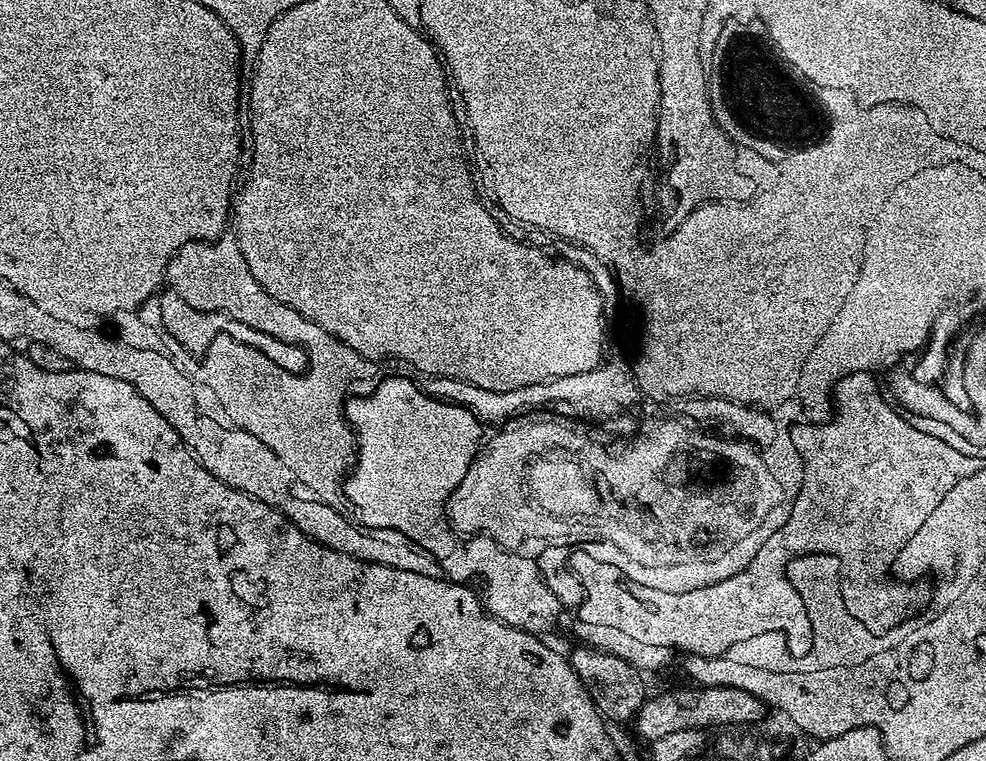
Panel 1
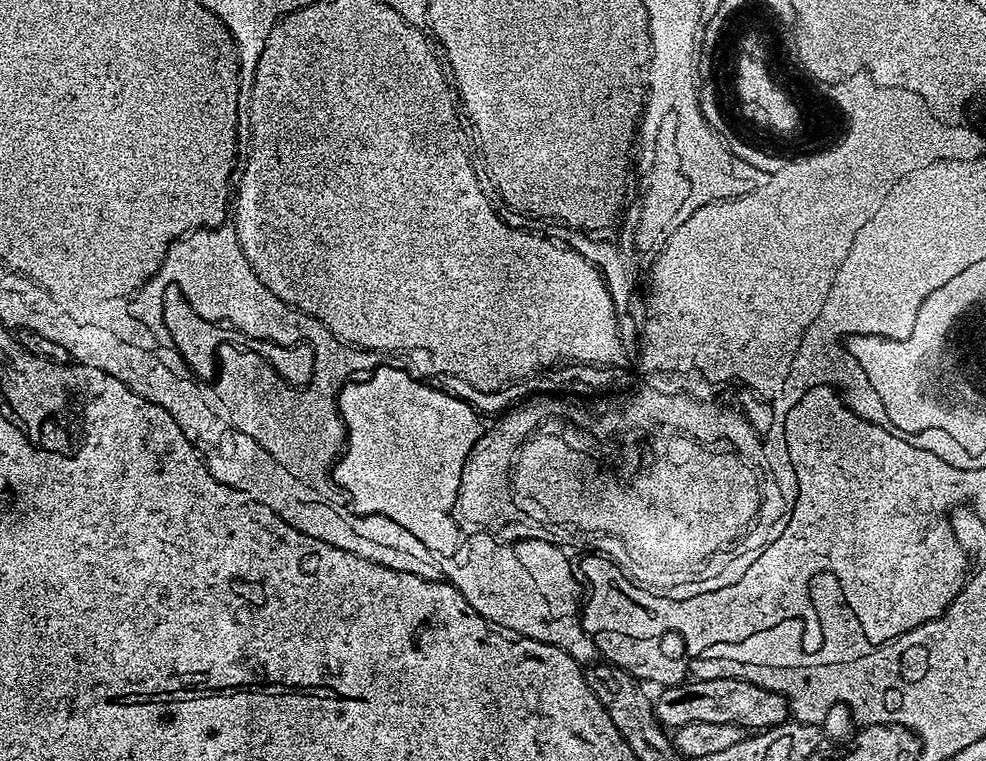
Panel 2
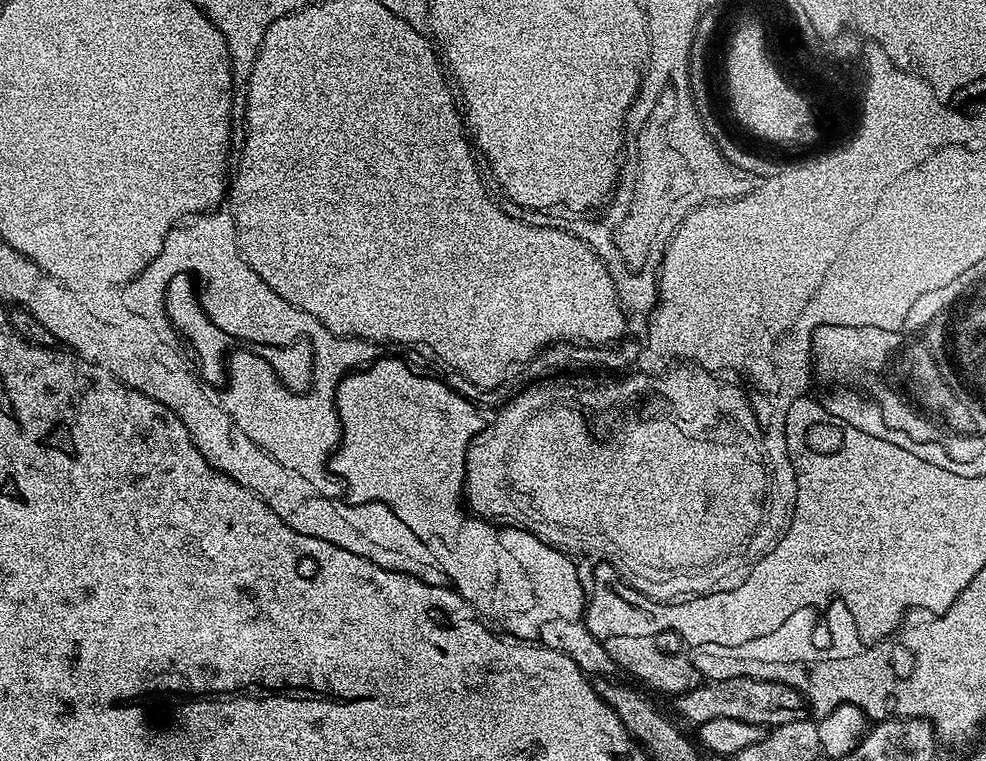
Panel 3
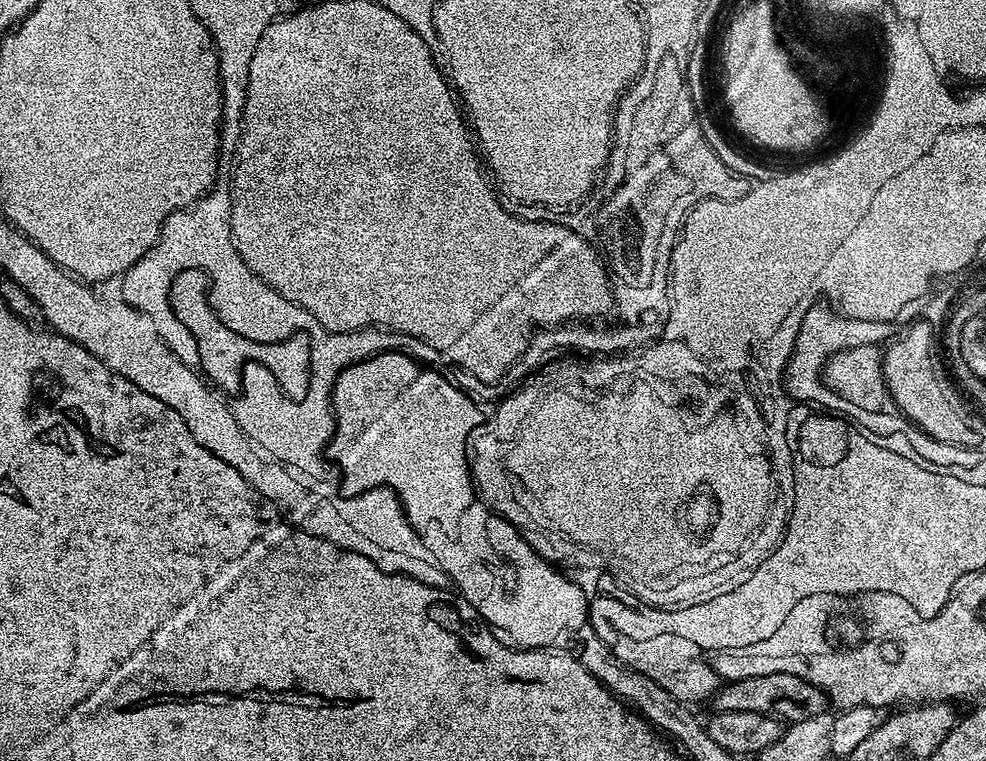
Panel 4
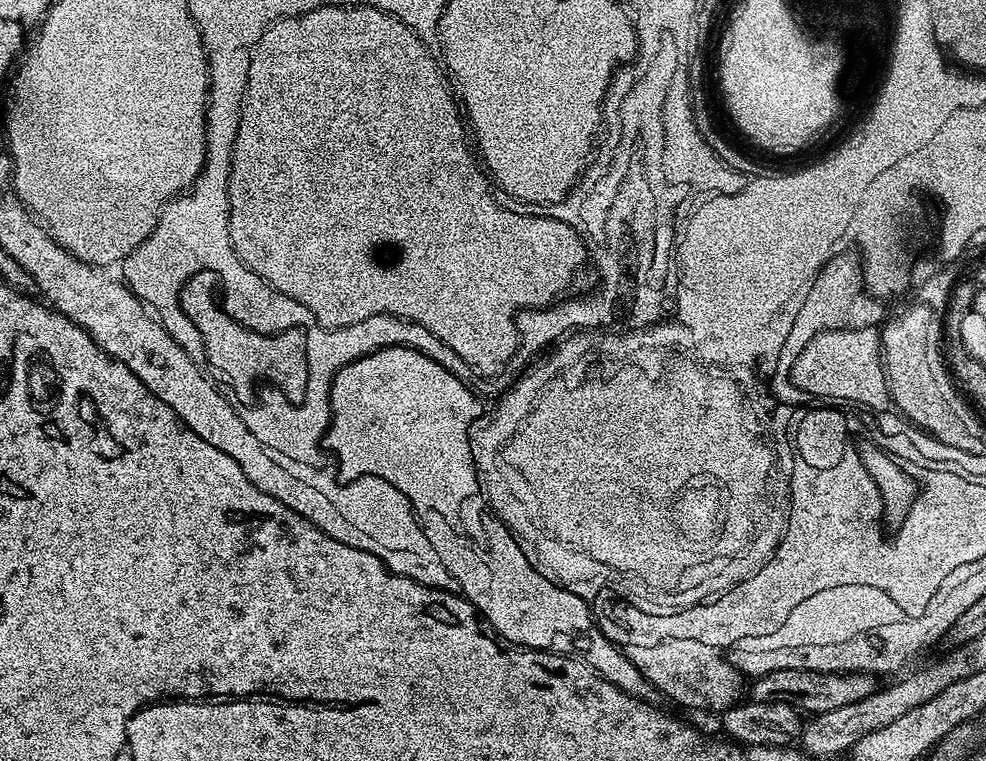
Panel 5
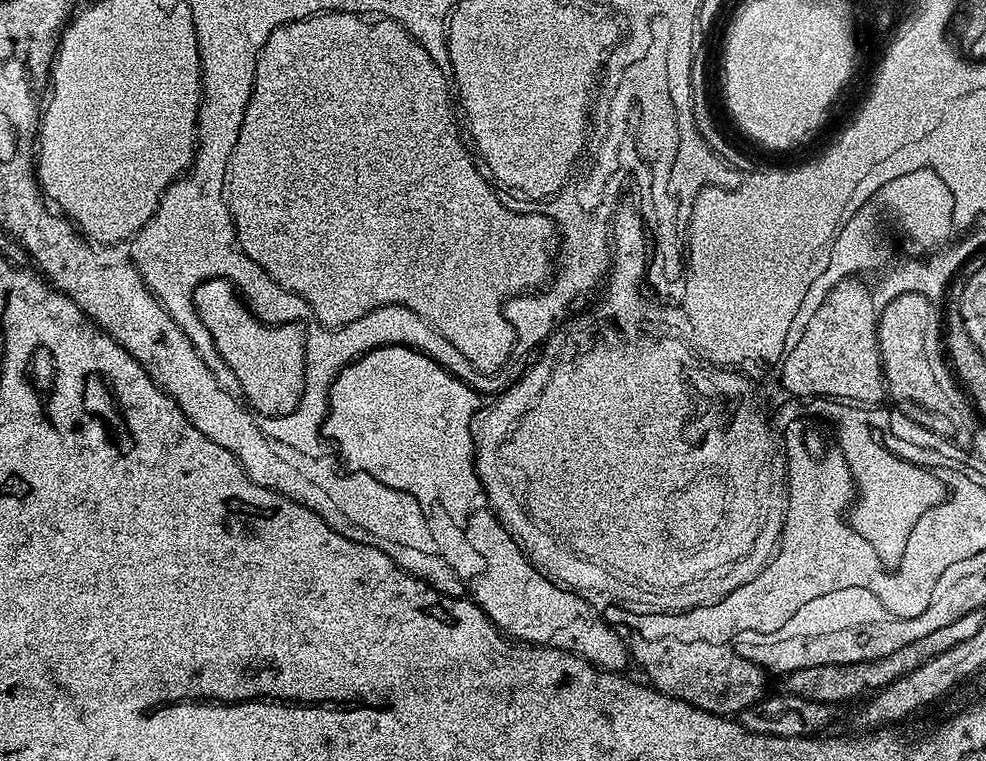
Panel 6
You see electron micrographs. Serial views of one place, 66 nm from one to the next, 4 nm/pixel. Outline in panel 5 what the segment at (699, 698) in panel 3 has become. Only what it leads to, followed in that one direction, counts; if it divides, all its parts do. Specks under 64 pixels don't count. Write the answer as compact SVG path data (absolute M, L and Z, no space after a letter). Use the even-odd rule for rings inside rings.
M787 668L755 677L750 684L750 696L758 703L786 702L794 706L801 714L807 714L813 718L826 714L827 711L836 710L840 706L848 706L858 702L859 699L867 698L877 689L877 677L871 672L811 672L810 670Z

